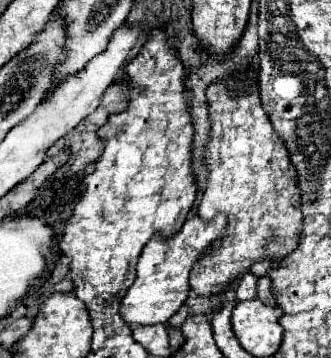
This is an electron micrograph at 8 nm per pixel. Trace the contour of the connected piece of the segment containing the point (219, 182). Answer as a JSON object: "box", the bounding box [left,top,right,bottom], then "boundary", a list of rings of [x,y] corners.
{"box":[190,74,302,296],"boundary":[[[252,74],[254,88],[248,96],[234,96],[230,84],[212,84],[206,90],[208,100],[208,118],[210,118],[210,142],[206,146],[206,160],[210,166],[210,174],[206,180],[206,188],[198,206],[198,216],[204,222],[210,222],[218,212],[226,214],[228,228],[220,240],[220,244],[202,256],[200,262],[194,264],[190,272],[190,288],[200,296],[212,296],[216,292],[232,286],[244,272],[250,270],[252,264],[262,260],[282,260],[290,252],[298,248],[300,232],[302,232],[302,212],[298,208],[300,194],[296,190],[296,170],[290,164],[288,150],[282,140],[274,132],[266,112],[260,104],[260,94],[256,90],[256,74]]]}

